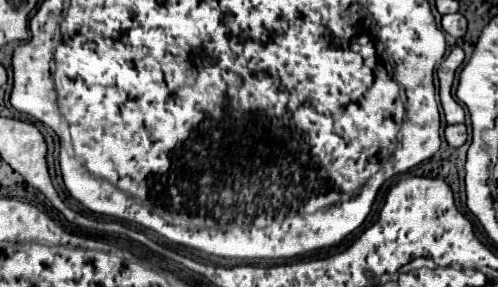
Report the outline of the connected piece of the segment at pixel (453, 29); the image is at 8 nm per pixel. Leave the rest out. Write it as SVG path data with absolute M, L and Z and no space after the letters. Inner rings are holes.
M461 13L453 15L443 15L441 19L443 31L447 31L451 37L463 37L467 33L467 19Z

